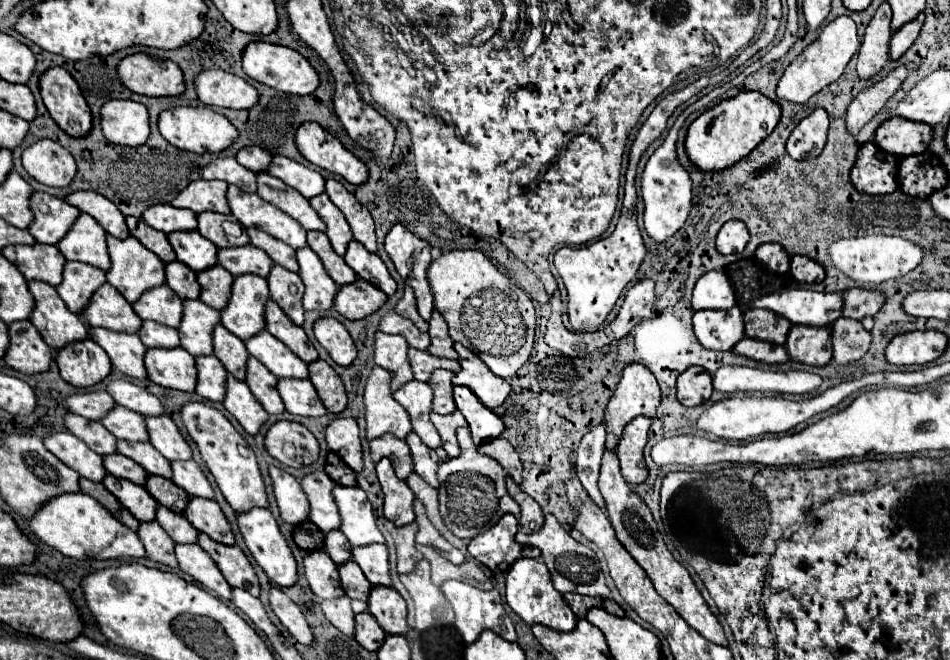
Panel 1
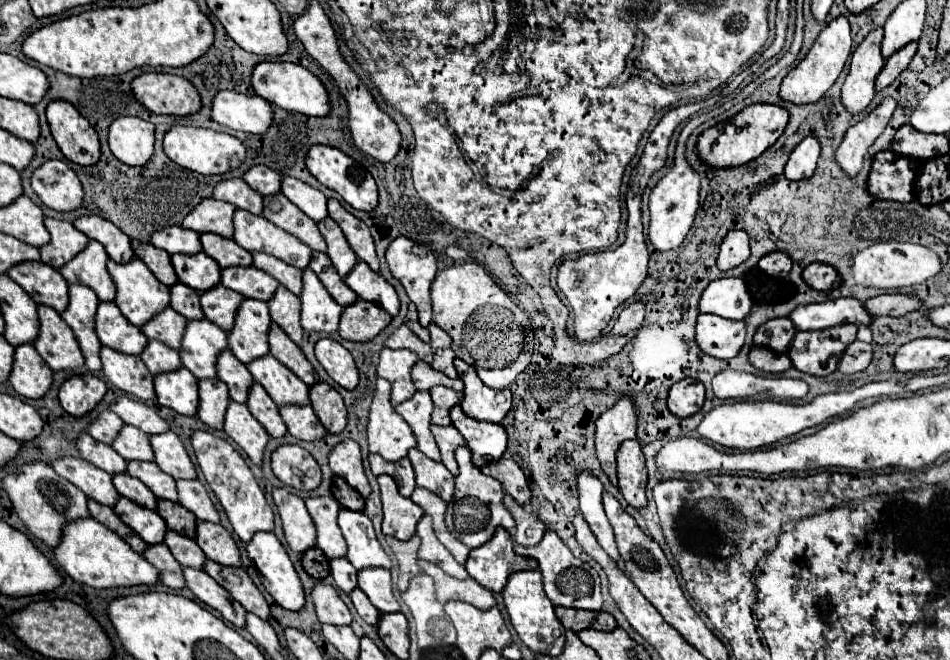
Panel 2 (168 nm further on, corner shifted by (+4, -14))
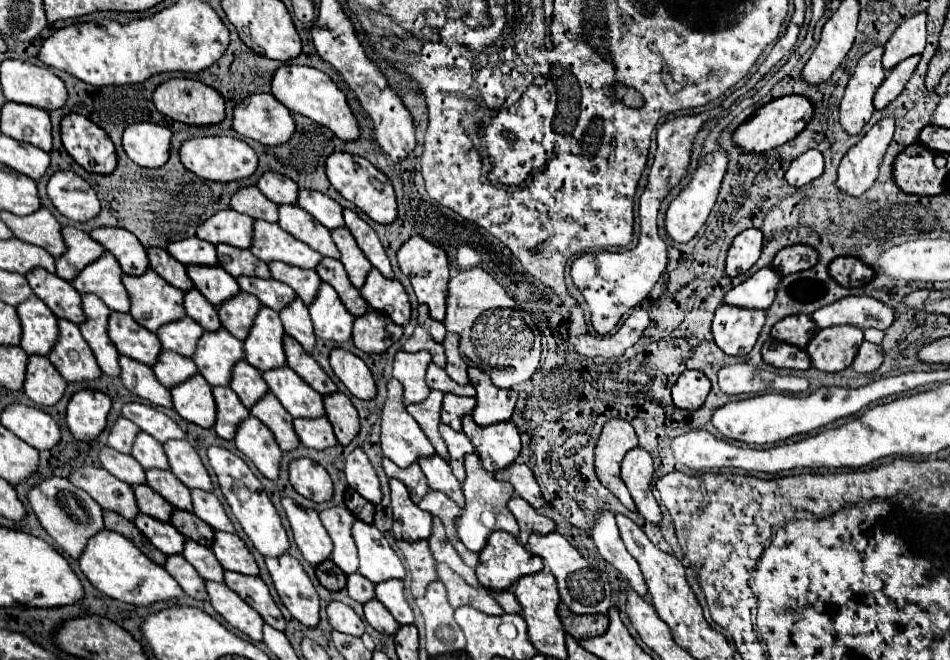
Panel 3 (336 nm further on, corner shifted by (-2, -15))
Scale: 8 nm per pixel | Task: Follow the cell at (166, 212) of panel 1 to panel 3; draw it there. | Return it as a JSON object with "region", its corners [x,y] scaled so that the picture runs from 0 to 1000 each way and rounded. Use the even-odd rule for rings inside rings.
{"region":[[[197,359],[178,368],[176,380],[193,402],[228,402],[226,371],[209,359]]]}

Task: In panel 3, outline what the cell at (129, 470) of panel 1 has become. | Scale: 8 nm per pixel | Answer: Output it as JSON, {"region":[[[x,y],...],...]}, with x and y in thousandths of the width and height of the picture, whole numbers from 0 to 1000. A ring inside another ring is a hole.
{"region":[[[142,735],[140,744],[142,744],[144,768],[148,777],[155,777],[167,789],[178,789],[182,768],[178,768],[178,762],[174,762],[174,756],[169,756],[169,750],[165,750],[155,735]]]}

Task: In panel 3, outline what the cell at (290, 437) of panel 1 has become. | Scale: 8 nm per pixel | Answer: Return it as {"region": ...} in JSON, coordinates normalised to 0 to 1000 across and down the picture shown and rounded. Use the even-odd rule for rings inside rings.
{"region":[[[323,692],[308,695],[304,702],[304,729],[315,750],[334,762],[340,762],[351,750],[351,732],[346,717],[336,702]]]}

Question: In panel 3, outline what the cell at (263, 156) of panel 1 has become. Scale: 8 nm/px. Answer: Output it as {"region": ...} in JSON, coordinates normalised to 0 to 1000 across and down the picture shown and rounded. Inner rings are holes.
{"region":[[[279,259],[273,268],[271,283],[275,292],[281,295],[281,302],[285,302],[292,311],[313,305],[313,277],[308,277],[306,271],[300,271],[300,265],[292,265],[289,259]]]}

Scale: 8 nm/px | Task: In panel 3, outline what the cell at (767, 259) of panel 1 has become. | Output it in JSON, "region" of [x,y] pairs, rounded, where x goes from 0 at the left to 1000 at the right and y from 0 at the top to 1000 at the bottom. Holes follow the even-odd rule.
{"region":[[[833,371],[822,377],[816,392],[814,392],[814,408],[818,408],[820,417],[833,417],[847,411],[860,398],[860,383],[858,377],[849,371]]]}

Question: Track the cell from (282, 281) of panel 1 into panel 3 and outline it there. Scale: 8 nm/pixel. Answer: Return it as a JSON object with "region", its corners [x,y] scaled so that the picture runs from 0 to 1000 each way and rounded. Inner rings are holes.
{"region":[[[311,450],[298,471],[294,471],[294,477],[298,486],[300,505],[311,511],[317,520],[317,526],[323,535],[327,535],[327,529],[332,523],[332,505],[329,505],[329,492],[327,492],[323,462],[315,450]]]}

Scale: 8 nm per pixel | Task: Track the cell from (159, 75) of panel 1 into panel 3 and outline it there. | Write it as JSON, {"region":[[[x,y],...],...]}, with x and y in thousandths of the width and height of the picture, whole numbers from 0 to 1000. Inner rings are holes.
{"region":[[[178,120],[161,138],[161,156],[172,174],[197,189],[224,189],[237,177],[237,153],[224,132],[205,120]]]}

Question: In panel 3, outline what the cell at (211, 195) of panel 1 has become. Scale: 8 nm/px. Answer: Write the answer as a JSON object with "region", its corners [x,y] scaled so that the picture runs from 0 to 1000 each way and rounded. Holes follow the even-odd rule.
{"region":[[[233,317],[207,344],[207,359],[216,362],[224,371],[239,368],[245,374],[262,377],[264,350],[266,350],[264,341],[266,341],[266,332],[262,326],[249,323],[245,317]]]}

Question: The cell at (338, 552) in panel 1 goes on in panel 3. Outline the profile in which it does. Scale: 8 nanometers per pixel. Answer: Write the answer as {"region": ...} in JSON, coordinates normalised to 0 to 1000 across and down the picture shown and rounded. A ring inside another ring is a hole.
{"region":[[[380,868],[365,871],[365,895],[367,895],[369,908],[374,908],[378,914],[384,914],[395,905],[393,883],[388,883],[388,877],[384,877]]]}

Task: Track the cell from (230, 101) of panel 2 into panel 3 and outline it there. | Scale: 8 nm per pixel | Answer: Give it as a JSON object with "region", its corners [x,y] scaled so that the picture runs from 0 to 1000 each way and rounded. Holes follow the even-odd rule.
{"region":[[[285,141],[262,144],[245,165],[245,195],[277,220],[300,217],[308,205],[308,177]]]}

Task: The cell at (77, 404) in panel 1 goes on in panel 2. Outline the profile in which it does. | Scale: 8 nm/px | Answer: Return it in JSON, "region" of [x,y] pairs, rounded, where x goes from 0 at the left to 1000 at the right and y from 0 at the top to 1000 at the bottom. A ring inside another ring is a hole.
{"region":[[[111,621],[111,624],[106,624],[106,627],[102,630],[102,636],[94,645],[94,658],[96,658],[100,667],[108,670],[108,673],[117,673],[117,670],[121,667],[121,661],[125,658],[127,648],[129,648],[129,636],[127,636],[121,624]]]}

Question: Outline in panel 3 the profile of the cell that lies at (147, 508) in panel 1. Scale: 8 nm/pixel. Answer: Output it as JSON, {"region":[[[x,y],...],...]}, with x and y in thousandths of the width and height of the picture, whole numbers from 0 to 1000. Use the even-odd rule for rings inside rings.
{"region":[[[144,777],[140,792],[169,838],[174,838],[174,841],[191,838],[195,814],[184,798],[180,798],[180,792],[172,792],[153,777]]]}

